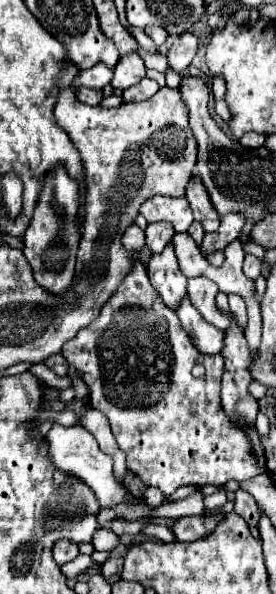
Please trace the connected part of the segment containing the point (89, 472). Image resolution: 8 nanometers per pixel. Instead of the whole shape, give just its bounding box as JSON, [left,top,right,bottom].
[44,423,126,507]

